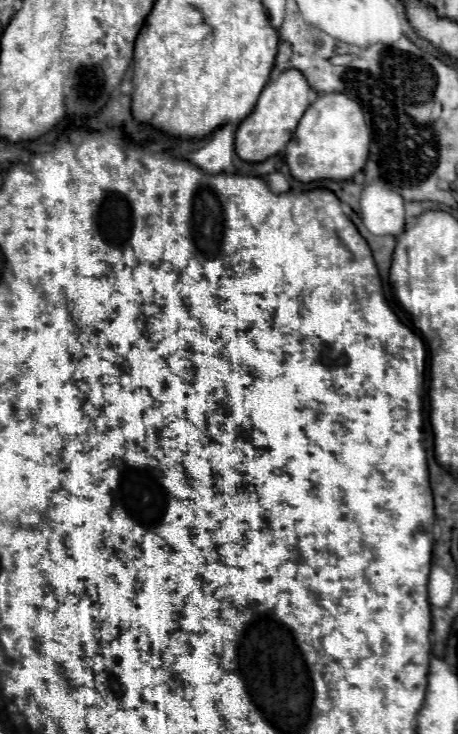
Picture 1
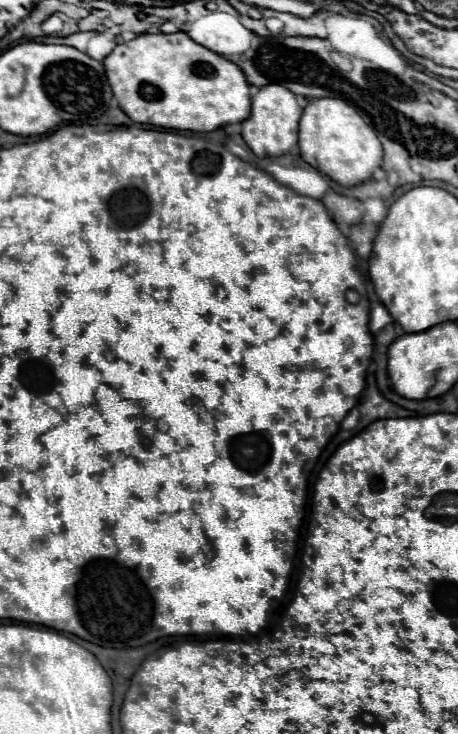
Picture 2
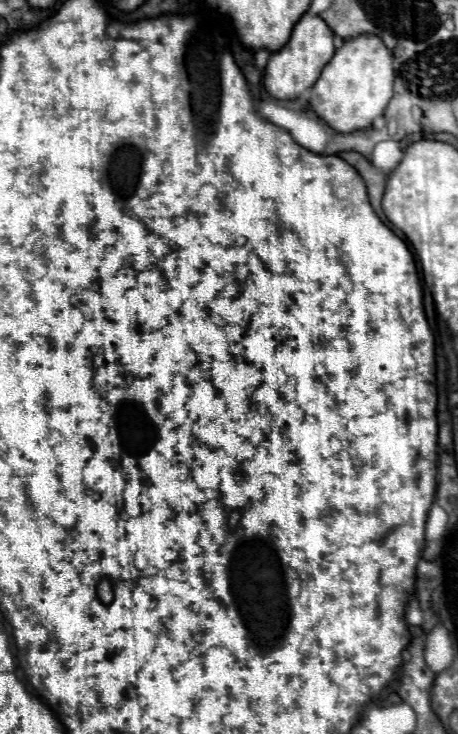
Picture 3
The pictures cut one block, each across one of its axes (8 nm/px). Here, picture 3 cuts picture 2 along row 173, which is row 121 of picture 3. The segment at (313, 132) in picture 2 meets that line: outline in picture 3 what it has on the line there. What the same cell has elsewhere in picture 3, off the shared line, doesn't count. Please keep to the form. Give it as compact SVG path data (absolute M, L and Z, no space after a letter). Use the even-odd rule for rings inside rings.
M360 36L346 40L334 58L326 64L320 78L312 86L310 106L316 116L338 134L350 134L372 126L374 118L382 116L394 84L394 68L390 50L376 36Z

